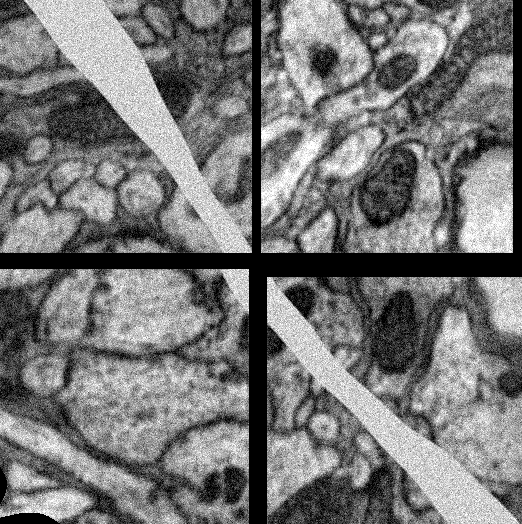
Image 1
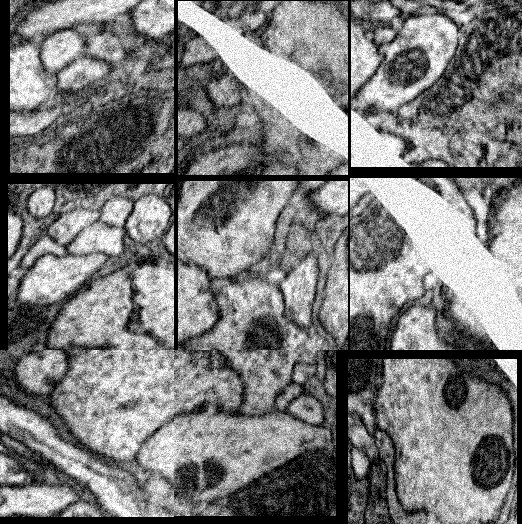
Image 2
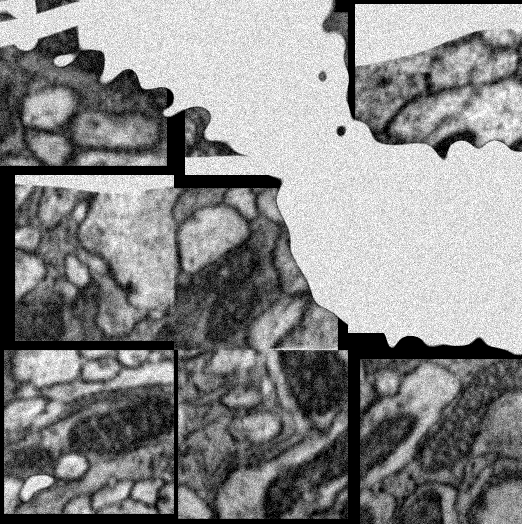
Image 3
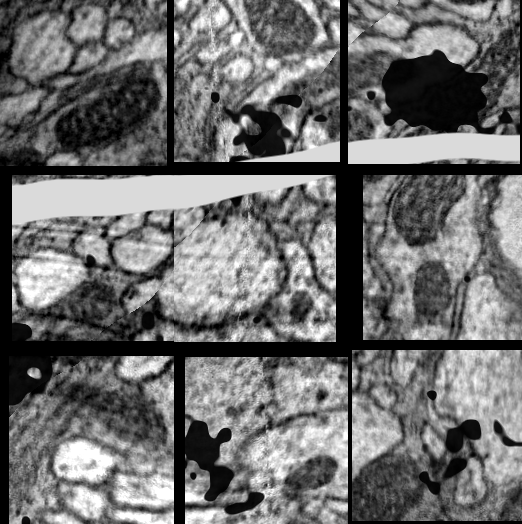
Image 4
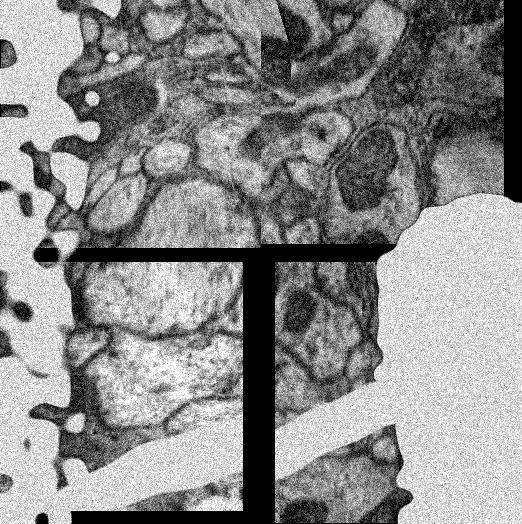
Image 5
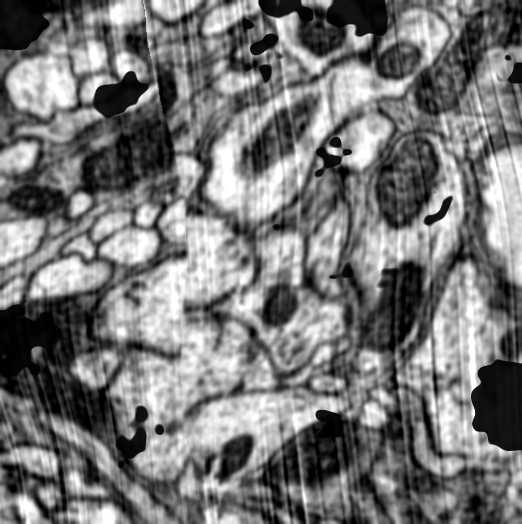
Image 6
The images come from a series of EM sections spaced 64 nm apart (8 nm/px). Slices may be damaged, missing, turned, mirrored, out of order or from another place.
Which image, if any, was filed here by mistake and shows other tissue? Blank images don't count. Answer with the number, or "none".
none

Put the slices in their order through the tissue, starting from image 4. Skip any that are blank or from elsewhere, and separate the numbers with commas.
4, 3, 5, 6, 1, 2

